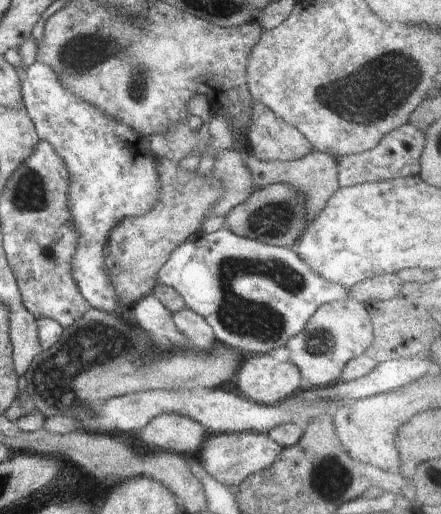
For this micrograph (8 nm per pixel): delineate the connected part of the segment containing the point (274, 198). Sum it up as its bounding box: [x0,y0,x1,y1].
[225,183,307,247]

